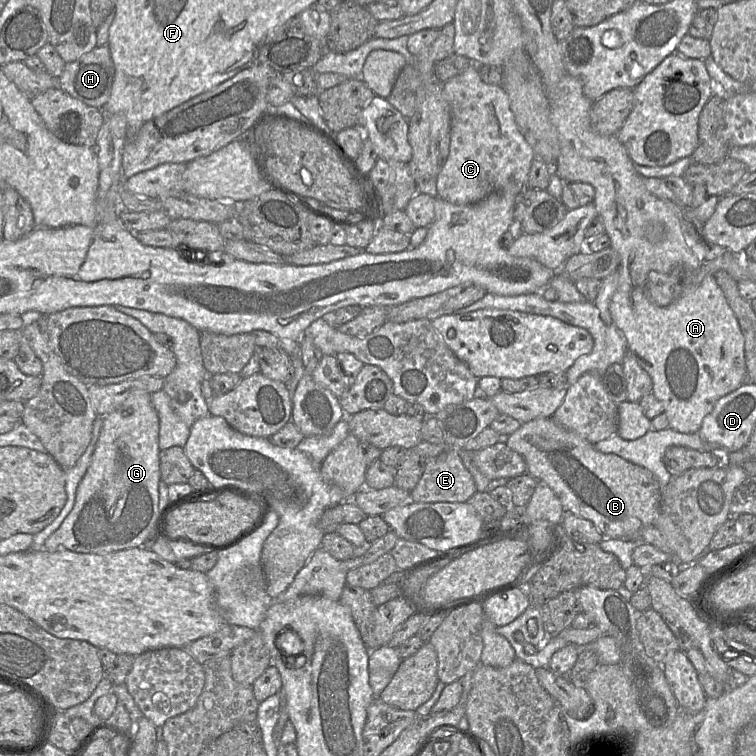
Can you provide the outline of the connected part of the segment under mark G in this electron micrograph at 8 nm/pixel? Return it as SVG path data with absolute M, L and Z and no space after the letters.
M134 391L120 406L115 408L106 416L99 418L103 419L103 426L96 443L90 465L77 487L74 506L68 516L63 520L60 527L46 539L42 547L44 550L56 551L58 549L68 549L70 551L80 553L108 553L144 546L150 536L153 535L153 537L155 537L159 531L161 518L163 515L162 508L160 509L159 507L159 482L161 480L159 461L159 417L152 405L151 393L147 391Z

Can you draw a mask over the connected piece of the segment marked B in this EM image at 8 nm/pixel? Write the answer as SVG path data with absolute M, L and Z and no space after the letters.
M551 417L523 423L512 434L500 435L500 442L524 458L526 472L537 481L546 483L553 490L566 513L591 521L603 537L621 539L631 536L642 527L656 526L663 490L654 474L616 454L600 452L594 444L577 433L558 425Z

